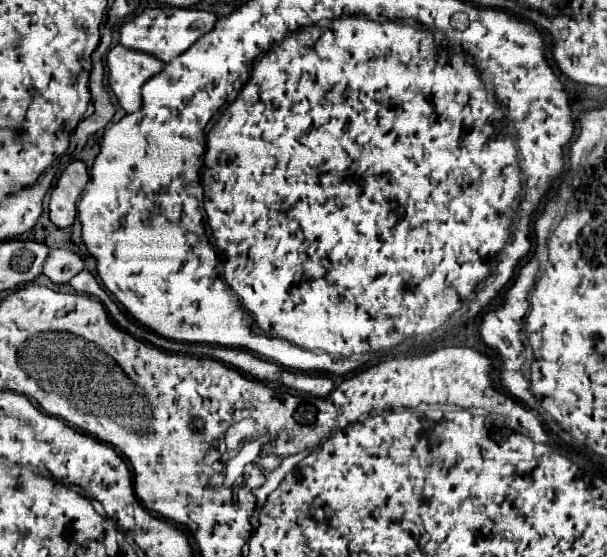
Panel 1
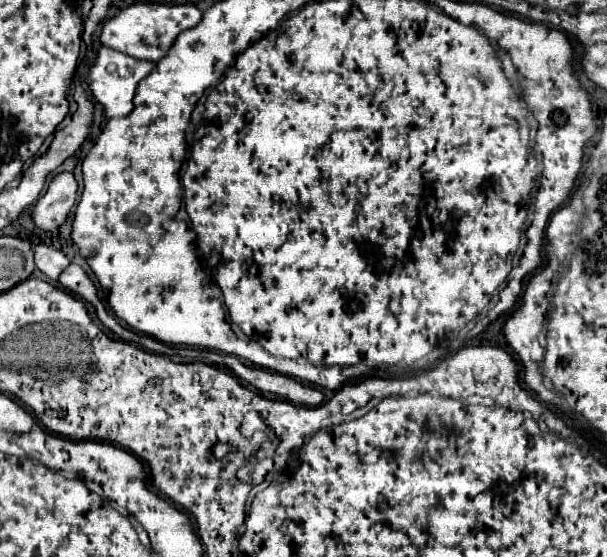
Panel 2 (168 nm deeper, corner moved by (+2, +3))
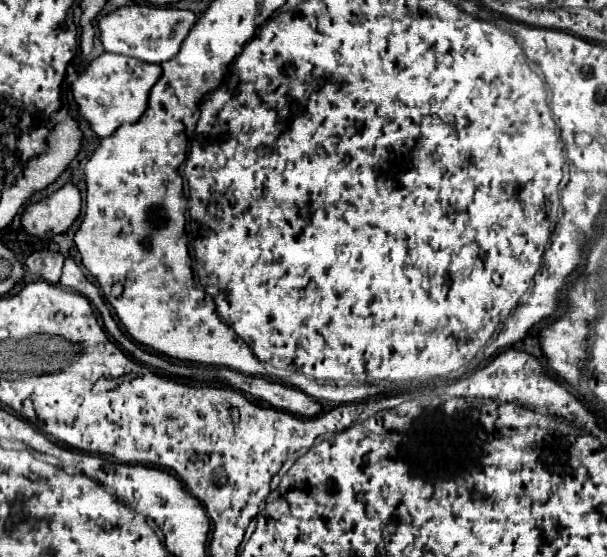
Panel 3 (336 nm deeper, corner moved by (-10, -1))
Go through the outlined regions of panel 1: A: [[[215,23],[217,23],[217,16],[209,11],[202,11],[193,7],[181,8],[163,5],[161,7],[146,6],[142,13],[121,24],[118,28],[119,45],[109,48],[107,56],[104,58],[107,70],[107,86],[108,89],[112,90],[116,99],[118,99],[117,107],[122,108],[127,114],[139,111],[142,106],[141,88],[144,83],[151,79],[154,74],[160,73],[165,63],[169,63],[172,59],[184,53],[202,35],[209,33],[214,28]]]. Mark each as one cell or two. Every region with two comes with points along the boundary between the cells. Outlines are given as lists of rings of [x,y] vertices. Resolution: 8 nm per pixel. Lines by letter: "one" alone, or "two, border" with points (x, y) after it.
A: two, border (118, 45), (126, 49), (140, 50), (143, 53), (151, 54), (164, 64)

